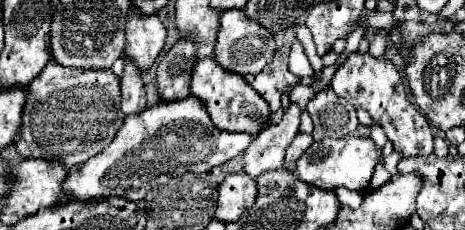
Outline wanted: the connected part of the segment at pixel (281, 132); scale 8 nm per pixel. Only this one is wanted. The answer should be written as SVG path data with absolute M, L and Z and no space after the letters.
M291 103L289 111L283 115L283 119L275 125L269 125L267 129L263 129L255 137L255 141L245 149L243 171L249 177L257 177L265 171L275 171L275 169L283 167L285 149L289 147L291 139L297 135L299 115L301 115L301 109L297 109L297 105Z

